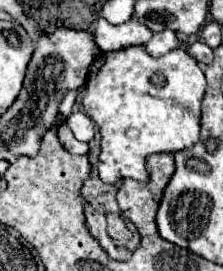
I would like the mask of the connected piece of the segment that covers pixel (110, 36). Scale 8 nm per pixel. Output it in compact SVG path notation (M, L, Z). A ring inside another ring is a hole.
M99 18L93 30L93 36L95 36L97 46L103 52L115 52L127 46L139 46L139 44L149 42L153 32L137 20L129 20L125 24L113 26L105 18Z

